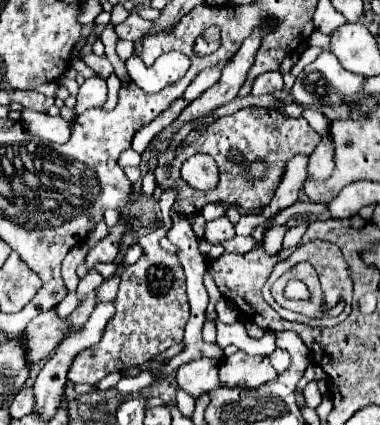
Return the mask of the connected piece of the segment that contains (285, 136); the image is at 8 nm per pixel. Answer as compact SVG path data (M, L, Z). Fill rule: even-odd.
M248 106L238 110L232 116L222 116L216 122L210 124L208 132L202 134L192 146L178 146L176 148L176 160L166 168L156 168L156 182L162 188L178 188L178 198L174 202L174 210L184 216L198 214L202 206L210 202L222 202L228 206L240 206L244 210L256 210L258 206L264 208L272 198L274 190L278 188L278 178L282 178L282 170L286 170L286 162L294 158L294 154L306 154L310 156L314 148L320 144L320 134L314 132L304 118L290 118L274 108L258 108ZM204 152L210 154L220 170L220 182L214 190L202 192L192 186L188 186L180 175L180 166L186 158ZM252 160L266 160L268 172L258 182L246 182L246 164Z

